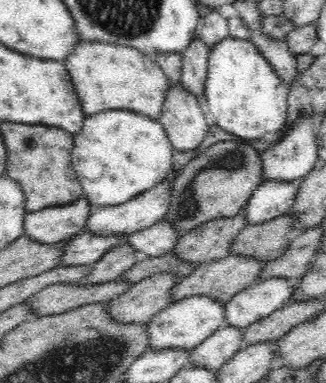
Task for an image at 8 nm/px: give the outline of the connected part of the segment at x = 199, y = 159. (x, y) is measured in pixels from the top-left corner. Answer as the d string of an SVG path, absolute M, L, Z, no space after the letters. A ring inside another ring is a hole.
M245 140L219 141L212 144L195 158L192 158L184 167L180 175L175 176L171 188L171 202L165 214L165 221L171 221L173 227L181 234L201 226L207 221L219 217L232 217L243 212L247 202L258 184L263 181L263 161L259 151Z

